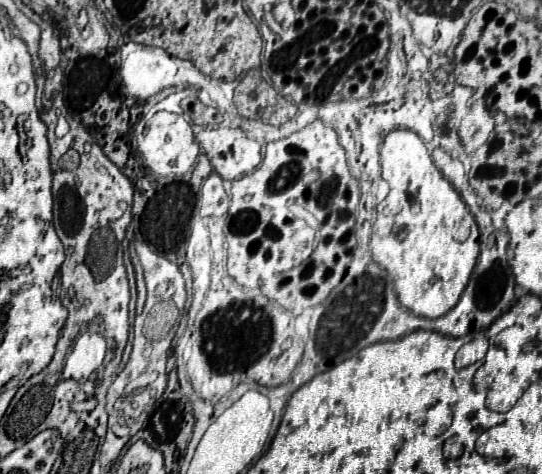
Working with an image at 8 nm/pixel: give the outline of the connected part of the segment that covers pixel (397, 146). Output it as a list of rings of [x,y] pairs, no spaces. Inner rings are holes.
[[[393,130],[385,136],[381,148],[381,168],[383,180],[389,184],[387,198],[377,206],[377,220],[373,224],[371,234],[371,252],[373,260],[391,274],[395,284],[397,300],[413,314],[423,318],[441,318],[445,316],[463,294],[467,280],[473,272],[473,266],[479,256],[479,230],[475,218],[471,216],[465,202],[459,198],[457,190],[441,176],[437,166],[433,164],[427,146],[423,140],[409,130]],[[407,226],[407,238],[397,240],[397,230]]]

